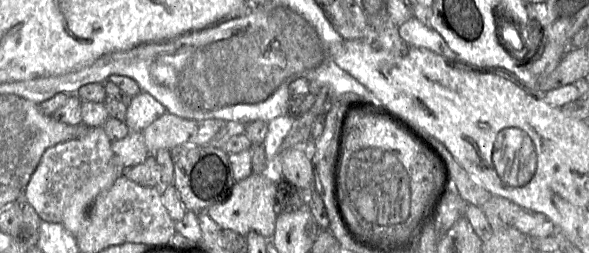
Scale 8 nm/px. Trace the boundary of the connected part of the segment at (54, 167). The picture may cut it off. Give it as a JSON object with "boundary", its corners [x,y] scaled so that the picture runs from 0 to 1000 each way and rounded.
{"boundary":[[[170,498],[153,502],[141,538],[81,585],[53,708],[39,747],[39,779],[71,874],[104,881],[107,842],[122,771],[151,711],[182,664],[211,668],[197,648],[190,561]]]}

